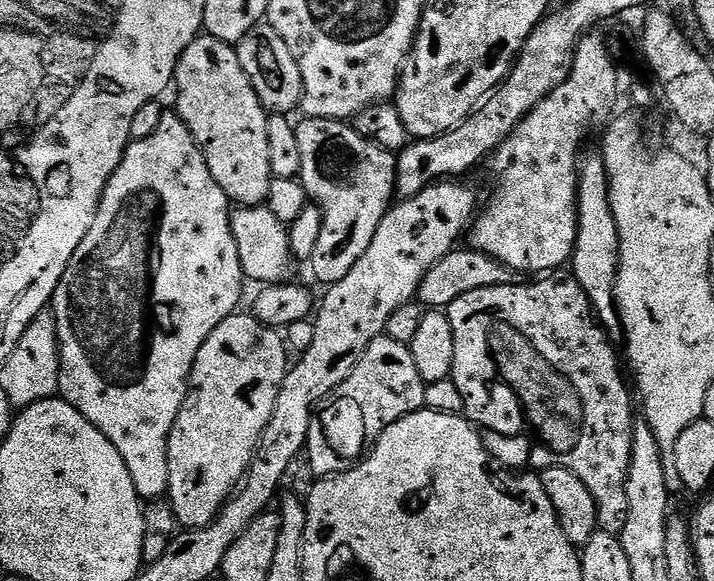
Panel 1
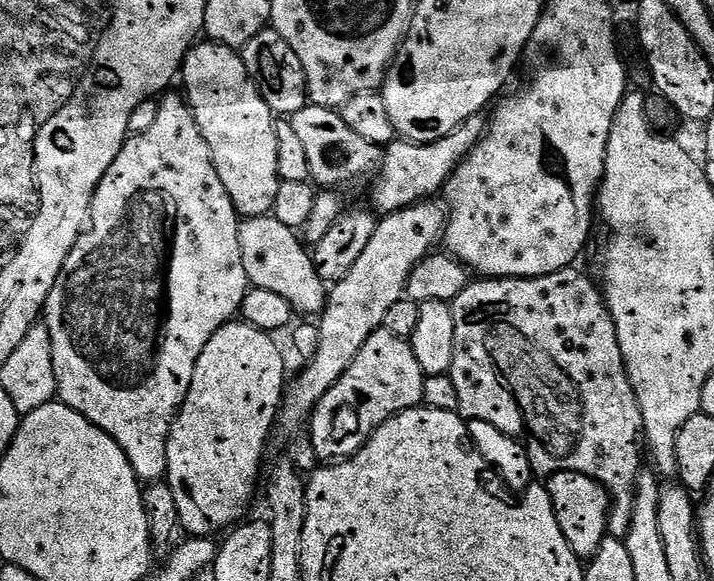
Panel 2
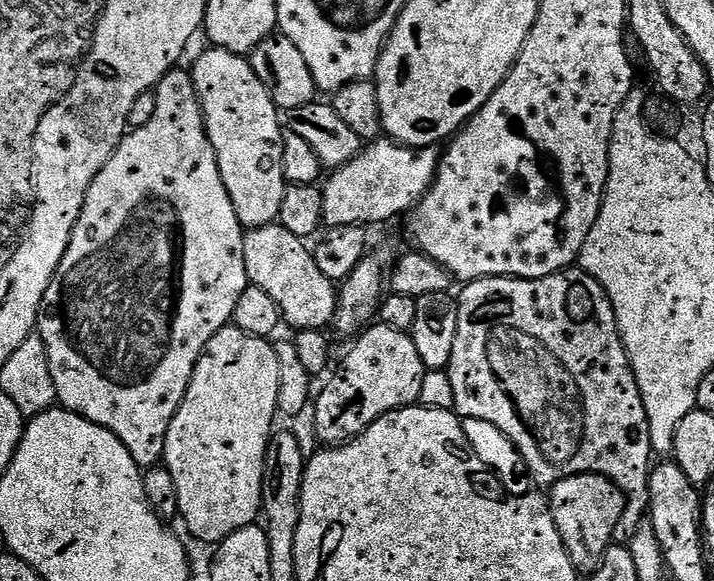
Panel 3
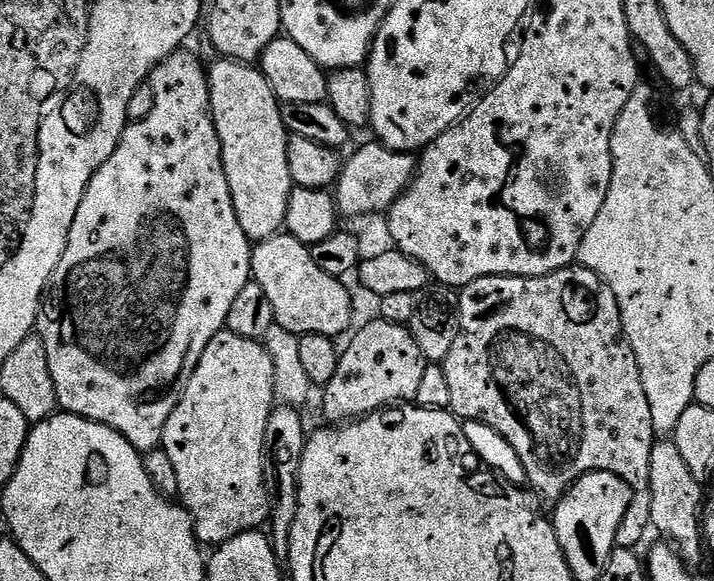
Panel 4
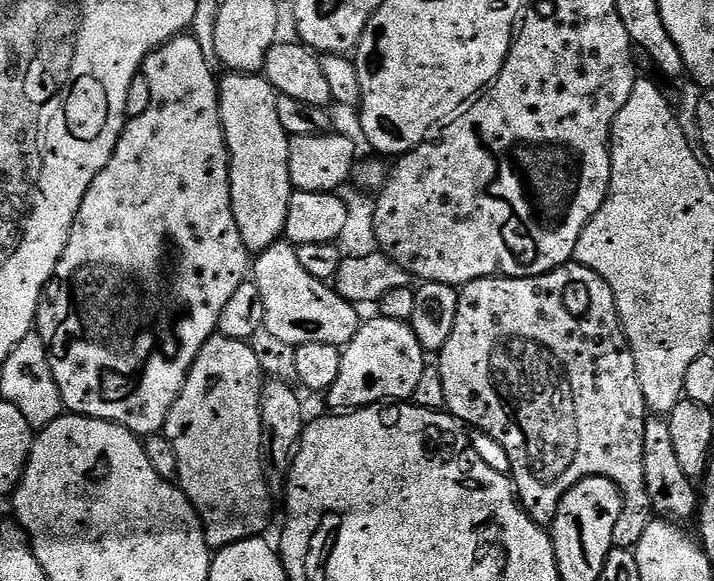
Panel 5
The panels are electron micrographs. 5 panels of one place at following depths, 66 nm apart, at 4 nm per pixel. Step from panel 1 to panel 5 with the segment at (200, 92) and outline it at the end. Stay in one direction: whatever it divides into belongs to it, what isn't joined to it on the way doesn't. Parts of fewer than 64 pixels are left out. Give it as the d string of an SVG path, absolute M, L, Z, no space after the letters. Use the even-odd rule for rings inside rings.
M234 72L224 74L219 77L218 87L220 90L220 121L224 131L224 141L228 147L228 169L230 170L230 198L232 199L232 209L234 210L234 222L238 222L238 234L242 234L242 242L248 247L249 253L259 254L265 252L270 246L281 243L286 226L286 214L290 210L290 198L294 191L292 179L290 178L290 137L288 131L282 126L282 121L278 118L278 106L276 97L278 95L272 83L265 80L263 75L249 74L246 72Z

